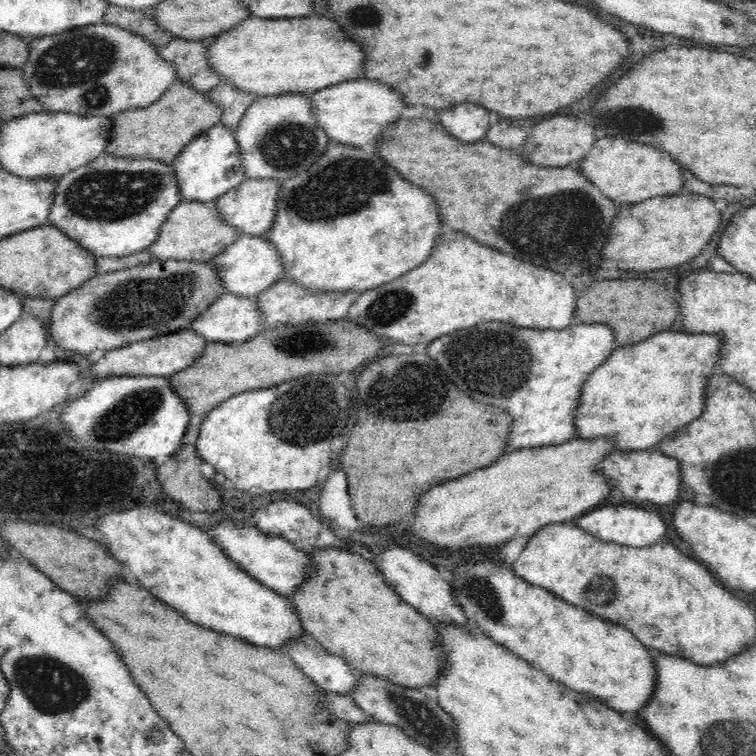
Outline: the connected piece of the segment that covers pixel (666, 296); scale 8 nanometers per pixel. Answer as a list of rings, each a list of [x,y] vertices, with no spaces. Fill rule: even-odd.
[[[604,280],[592,284],[584,292],[584,298],[576,302],[576,316],[584,322],[604,322],[614,328],[616,348],[624,344],[636,344],[652,334],[658,334],[668,328],[676,328],[676,318],[680,316],[680,304],[672,298],[670,292],[656,280]],[[624,284],[624,286],[620,286]],[[624,318],[624,320],[622,320]]]

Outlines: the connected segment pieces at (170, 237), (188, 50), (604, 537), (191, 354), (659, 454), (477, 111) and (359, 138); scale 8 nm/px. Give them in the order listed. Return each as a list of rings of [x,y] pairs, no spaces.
[[[183,199],[170,212],[166,223],[162,224],[156,242],[148,248],[153,260],[178,259],[187,261],[211,261],[224,252],[238,237],[236,227],[221,218],[216,201],[202,202]]]
[[[174,37],[160,53],[176,65],[177,77],[186,78],[197,92],[207,94],[224,81],[208,61],[208,50],[209,40]]]
[[[600,506],[594,508],[594,510],[580,515],[575,526],[593,534],[601,541],[626,544],[626,546],[654,544],[666,532],[666,524],[664,524],[660,514],[644,510],[644,508],[634,508],[634,506]]]
[[[182,329],[175,333],[160,335],[143,341],[136,341],[129,345],[124,345],[118,350],[110,350],[94,368],[98,374],[98,380],[108,380],[112,376],[159,376],[170,378],[173,374],[186,370],[192,366],[206,348],[207,341],[192,329]]]
[[[659,448],[652,450],[618,450],[612,456],[608,456],[600,468],[604,475],[612,480],[612,488],[615,492],[622,492],[622,500],[638,500],[638,502],[652,502],[652,504],[672,504],[680,496],[680,484],[682,484],[682,469],[680,463],[674,458],[668,458]]]
[[[468,102],[442,110],[440,120],[452,136],[464,142],[476,142],[483,139],[490,128],[488,110]]]
[[[368,78],[340,82],[336,86],[316,92],[312,98],[316,121],[326,131],[330,140],[345,146],[356,146],[356,148],[366,144],[370,146],[380,144],[380,136],[386,130],[390,130],[406,110],[404,96],[398,90]]]

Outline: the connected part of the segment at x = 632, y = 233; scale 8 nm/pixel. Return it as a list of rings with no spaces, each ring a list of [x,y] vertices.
[[[682,190],[675,195],[650,198],[618,214],[604,254],[610,260],[618,260],[620,268],[636,272],[682,266],[694,260],[714,238],[721,225],[720,220],[722,211],[712,198],[706,196]]]

